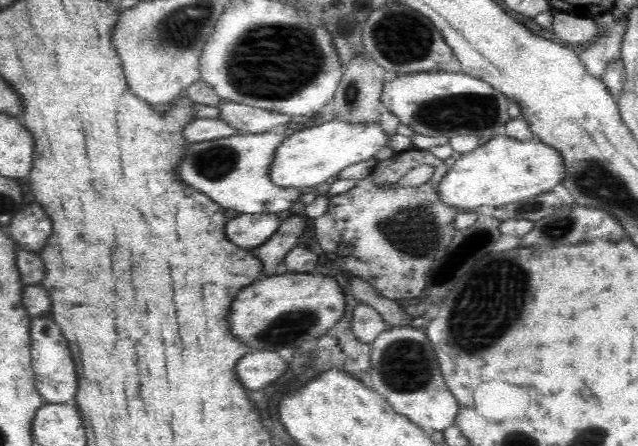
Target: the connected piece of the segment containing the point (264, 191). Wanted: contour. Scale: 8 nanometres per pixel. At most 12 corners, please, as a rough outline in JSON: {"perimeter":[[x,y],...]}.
{"perimeter":[[295,125],[193,143],[178,175],[239,214],[285,212],[270,178]]}

